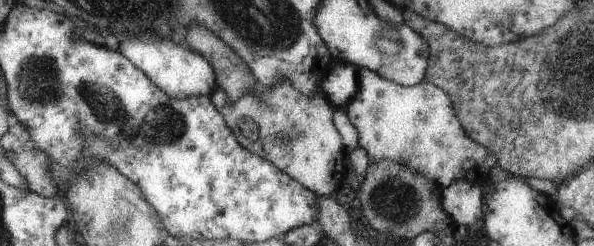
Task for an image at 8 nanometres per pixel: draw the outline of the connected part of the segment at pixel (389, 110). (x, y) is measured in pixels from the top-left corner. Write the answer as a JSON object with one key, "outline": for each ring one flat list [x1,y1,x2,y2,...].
{"outline":[[359,68,359,91,343,108,358,135,358,147,365,150,368,161,391,160,409,167,439,187,450,186,454,181,471,181,477,185,488,181,491,167,498,163,486,147,471,141,454,113,450,96,424,79,414,86,401,86,383,79,377,72]]}

